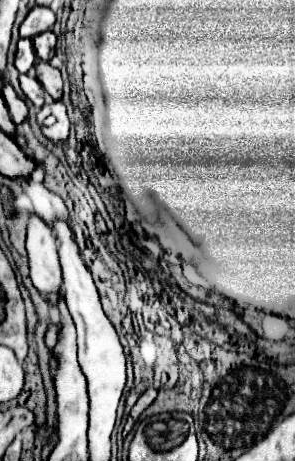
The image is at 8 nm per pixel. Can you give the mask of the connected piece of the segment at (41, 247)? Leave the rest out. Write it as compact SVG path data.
M35 215L29 217L27 225L27 253L33 285L45 295L45 301L55 307L61 299L63 285L57 243L53 231Z

